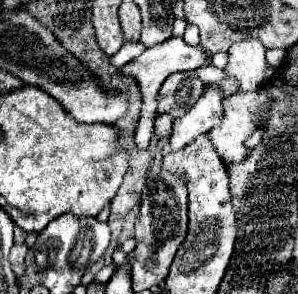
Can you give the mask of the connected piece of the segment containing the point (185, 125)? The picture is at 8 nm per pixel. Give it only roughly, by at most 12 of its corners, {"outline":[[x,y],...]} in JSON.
{"outline":[[210,87],[170,137],[172,151],[222,121],[224,95]]}

